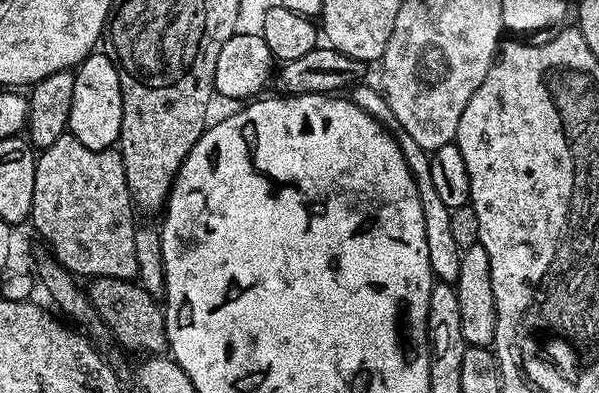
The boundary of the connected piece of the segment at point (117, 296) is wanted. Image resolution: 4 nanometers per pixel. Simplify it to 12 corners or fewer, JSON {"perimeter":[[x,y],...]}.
{"perimeter":[[92,278],[89,301],[126,352],[162,354],[165,314],[134,280]]}

